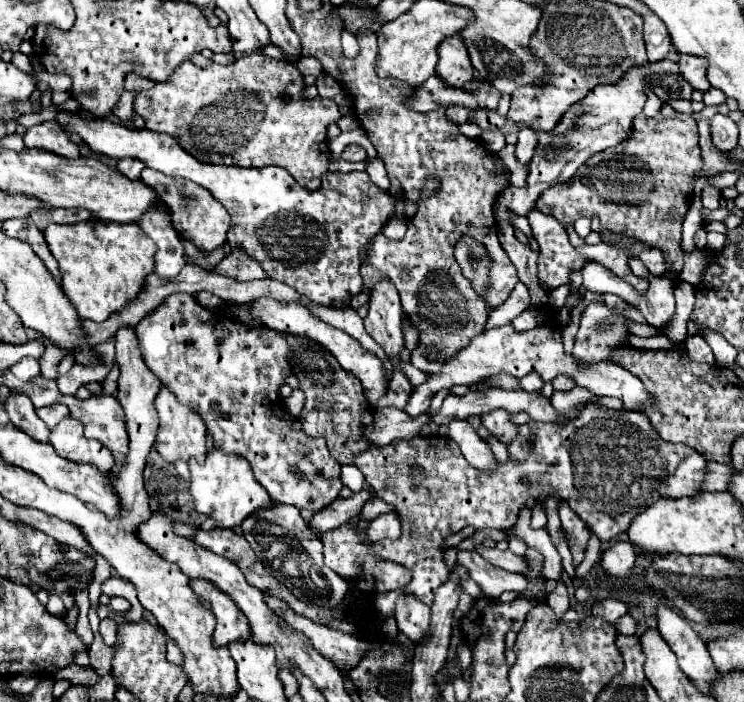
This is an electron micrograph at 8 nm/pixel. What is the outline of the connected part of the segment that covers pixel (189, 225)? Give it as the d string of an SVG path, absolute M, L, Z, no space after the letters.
M145 168L141 172L141 180L145 184L149 184L151 188L157 188L157 192L161 194L161 200L169 206L173 226L179 232L183 232L187 238L191 238L197 248L205 248L207 252L211 252L211 250L215 250L217 246L221 246L227 240L229 214L225 212L225 208L221 204L217 204L217 200L213 198L213 194L209 190L205 190L201 186L195 186L195 184L183 186L181 180L165 176L165 174L155 172L151 168Z

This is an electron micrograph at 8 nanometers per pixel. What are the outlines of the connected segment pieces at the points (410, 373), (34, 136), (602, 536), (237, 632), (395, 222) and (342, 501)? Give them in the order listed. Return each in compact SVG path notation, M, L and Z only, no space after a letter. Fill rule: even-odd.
M407 362L407 364L403 364L401 368L403 368L403 372L407 374L407 378L411 380L411 384L413 384L413 386L423 384L423 380L425 380L425 378L429 378L425 372L421 372L419 368L415 368L415 366L413 366L413 364L409 364L409 362Z
M53 120L27 128L23 140L25 140L27 148L43 148L43 150L55 152L55 154L65 156L65 158L77 158L79 156L79 146L73 144L67 138L67 134Z
M587 404L575 420L567 420L565 424L543 424L543 422L529 422L529 424L513 424L509 412L485 412L481 416L481 422L485 428L493 432L495 438L507 444L509 450L509 462L499 464L497 472L485 474L475 468L471 468L453 440L447 440L447 436L417 436L409 442L395 440L393 444L387 444L385 448L369 448L367 452L361 452L361 456L355 458L355 466L363 472L365 482L373 488L375 496L385 500L389 506L393 506L393 512L397 512L401 520L401 536L397 540L381 540L381 542L363 542L367 552L381 558L391 560L395 564L403 566L417 566L417 580L411 580L411 588L417 592L409 592L409 584L401 588L403 594L413 594L425 604L433 604L435 588L447 580L449 568L443 560L445 550L441 550L443 542L451 536L463 530L465 526L473 526L477 530L481 528L497 528L497 530L509 530L515 526L519 510L523 506L533 508L535 500L547 498L553 490L559 492L563 502L569 502L569 506L581 516L581 520L599 536L599 540L607 542L615 538L617 534L625 532L629 528L629 522L641 514L645 508L649 508L653 502L657 502L661 496L665 498L681 498L681 496L693 496L701 490L701 480L705 480L705 458L685 446L685 444L673 444L661 440L659 432L653 428L651 420L643 412L629 412L629 410L609 410L597 404ZM409 466L421 466L423 474L419 478L409 476ZM521 476L529 476L533 482L533 488L527 490L521 486Z
M191 580L191 588L197 592L199 600L205 600L211 604L211 610L217 618L213 642L217 646L227 646L235 640L247 640L251 636L251 628L245 620L245 614L225 596L225 592L219 592L219 588L213 588L209 580Z
M393 216L393 218L389 218L389 222L385 224L383 234L385 234L387 238L391 238L391 240L401 240L401 238L405 236L405 230L407 230L407 222L405 222L403 218Z
M361 490L357 494L353 494L351 498L337 498L333 504L325 506L321 512L315 512L311 522L309 522L309 530L315 532L327 532L333 528L339 528L341 524L345 524L349 518L357 516L363 508L363 504L371 498L371 492Z

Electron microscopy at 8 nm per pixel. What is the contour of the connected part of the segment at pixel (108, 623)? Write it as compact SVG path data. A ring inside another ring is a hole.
M110 617L101 620L99 624L99 632L105 644L113 647L117 639L117 625L115 621Z

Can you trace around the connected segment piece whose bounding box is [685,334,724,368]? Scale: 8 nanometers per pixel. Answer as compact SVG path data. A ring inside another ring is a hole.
M695 334L689 336L685 342L685 347L692 360L724 368L724 366L717 364L710 346L701 335Z

